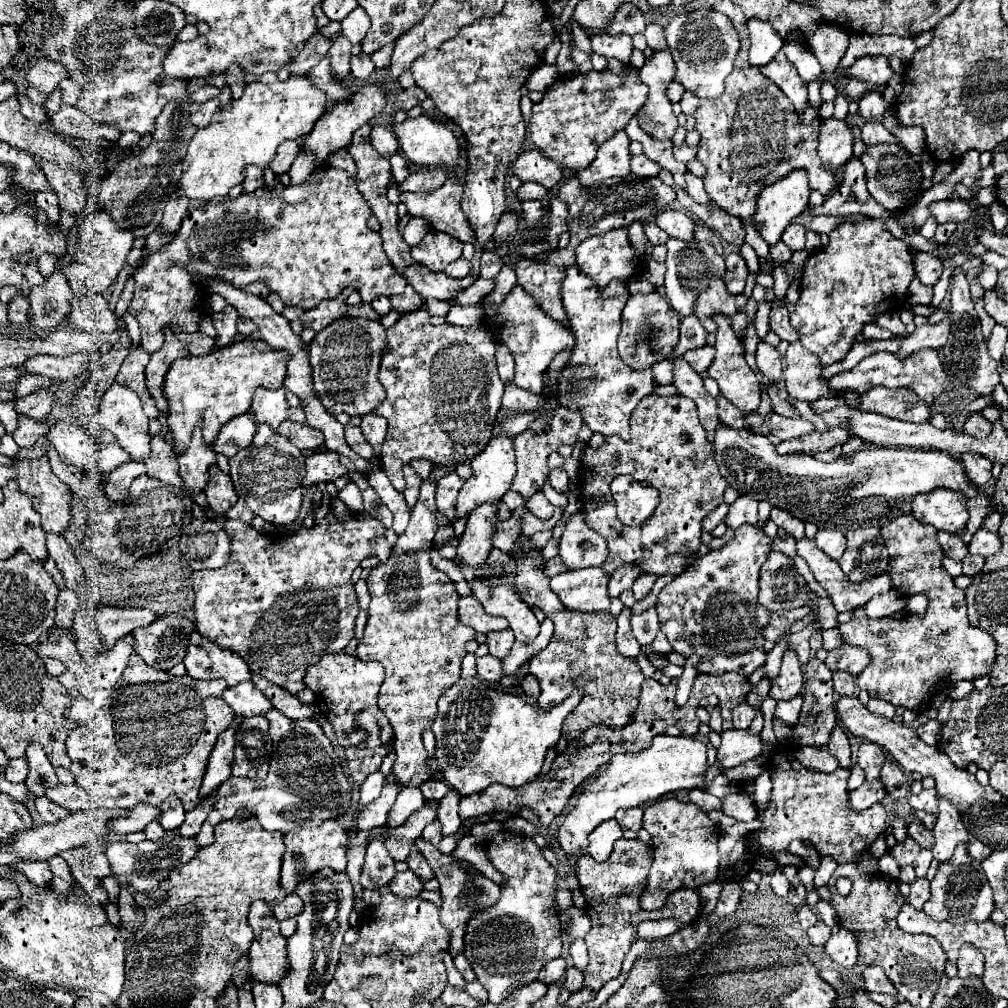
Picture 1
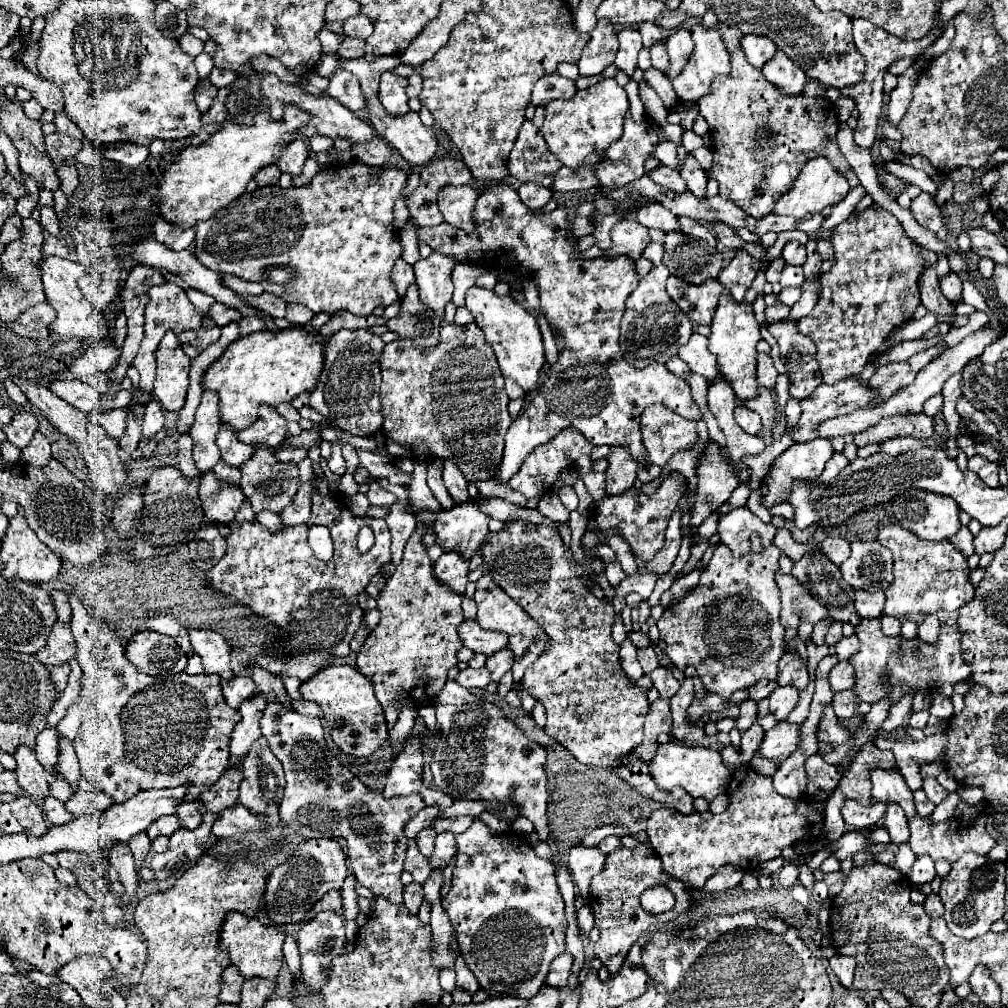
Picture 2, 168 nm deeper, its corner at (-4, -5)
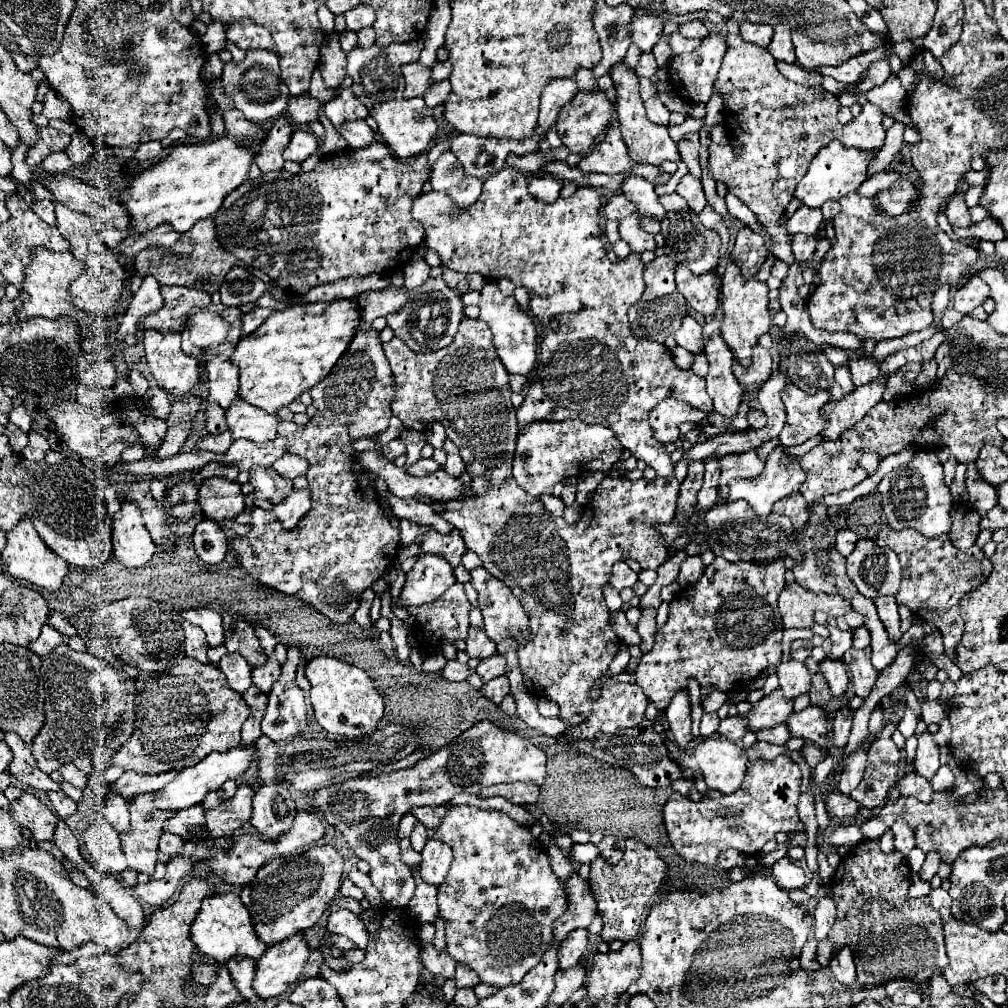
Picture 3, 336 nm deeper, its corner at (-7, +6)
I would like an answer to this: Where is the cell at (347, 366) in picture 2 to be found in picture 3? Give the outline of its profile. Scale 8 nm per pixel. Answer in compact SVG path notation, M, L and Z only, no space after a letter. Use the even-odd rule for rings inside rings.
M357 331L349 349L331 373L311 391L317 413L305 426L280 422L277 439L267 443L233 441L225 455L194 450L178 454L173 469L192 471L209 462L233 463L239 471L251 465L269 467L285 453L295 453L309 463L307 481L311 509L292 531L286 531L272 511L254 506L253 527L247 535L233 539L233 549L243 569L255 579L281 593L299 597L317 607L333 623L347 623L359 605L359 595L369 589L395 559L399 529L383 515L377 501L375 473L367 471L351 443L361 437L375 437L389 427L395 381L377 331Z

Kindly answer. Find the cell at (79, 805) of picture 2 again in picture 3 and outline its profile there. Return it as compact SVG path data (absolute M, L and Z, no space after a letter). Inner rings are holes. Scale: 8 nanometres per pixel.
M125 771L121 775L121 779L117 779L115 783L109 785L109 789L119 791L123 797L131 799L135 795L141 793L151 793L151 791L159 791L163 789L169 781L173 781L179 775L179 771L171 771L171 773L159 773L159 775L141 775L135 771Z

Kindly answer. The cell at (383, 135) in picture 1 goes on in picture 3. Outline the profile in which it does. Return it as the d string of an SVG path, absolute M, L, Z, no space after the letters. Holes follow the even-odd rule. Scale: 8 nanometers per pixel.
M351 121L351 123L343 123L341 125L341 135L343 139L353 147L365 147L375 139L375 133L371 131L371 127L365 121Z

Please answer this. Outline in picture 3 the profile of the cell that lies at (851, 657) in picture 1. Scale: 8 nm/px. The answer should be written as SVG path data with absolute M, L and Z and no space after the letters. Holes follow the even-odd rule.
M825 659L825 661L819 663L819 669L821 669L821 673L823 673L823 677L825 677L825 681L827 681L829 689L831 689L831 695L841 697L845 693L845 689L847 689L847 683L849 683L845 663L839 661L839 659L837 661Z

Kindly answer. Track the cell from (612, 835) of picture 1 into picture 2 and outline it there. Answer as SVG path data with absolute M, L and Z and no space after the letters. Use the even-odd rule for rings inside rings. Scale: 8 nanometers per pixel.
M574 846L568 854L568 868L572 880L576 882L578 894L588 900L590 896L590 880L592 876L600 874L606 862L606 854L598 846Z

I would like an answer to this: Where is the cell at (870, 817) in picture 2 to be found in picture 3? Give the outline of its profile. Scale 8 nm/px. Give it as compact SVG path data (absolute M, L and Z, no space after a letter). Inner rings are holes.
M831 793L825 797L825 809L829 813L829 817L853 817L857 815L857 809L859 809L859 803L853 801L851 797L845 797L841 793Z

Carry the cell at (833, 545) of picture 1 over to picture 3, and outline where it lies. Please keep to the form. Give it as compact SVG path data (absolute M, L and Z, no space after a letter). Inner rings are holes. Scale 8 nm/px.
M843 529L843 531L839 531L837 533L837 545L835 545L835 549L843 555L843 557L847 557L853 549L855 549L855 543L857 543L857 533L855 531L849 531L849 529Z

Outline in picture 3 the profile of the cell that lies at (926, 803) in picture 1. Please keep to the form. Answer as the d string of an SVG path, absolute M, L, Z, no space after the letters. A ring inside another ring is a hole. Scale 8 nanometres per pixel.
M911 773L911 775L905 775L899 783L899 793L901 795L913 795L917 797L919 801L923 803L929 803L931 801L931 795L933 795L933 789L929 785L929 781L923 781L923 777L919 777L917 773Z

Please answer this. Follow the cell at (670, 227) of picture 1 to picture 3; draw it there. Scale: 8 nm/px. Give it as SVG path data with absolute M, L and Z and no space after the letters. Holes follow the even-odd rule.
M629 175L621 183L621 193L639 207L639 213L653 215L657 219L665 217L665 209L659 203L659 197L653 191L653 185L641 175Z

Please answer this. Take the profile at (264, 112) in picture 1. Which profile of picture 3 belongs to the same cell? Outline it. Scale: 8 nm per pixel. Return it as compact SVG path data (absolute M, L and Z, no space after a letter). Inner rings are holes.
M229 135L203 141L197 145L179 145L163 161L139 173L127 189L121 191L119 203L125 205L133 233L145 233L169 223L177 233L185 233L197 221L211 217L223 199L249 177L253 153L235 145Z

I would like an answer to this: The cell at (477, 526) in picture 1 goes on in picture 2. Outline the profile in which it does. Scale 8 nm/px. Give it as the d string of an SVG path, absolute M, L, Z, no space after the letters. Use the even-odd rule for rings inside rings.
M444 552L434 562L434 574L440 582L448 584L454 592L462 594L468 584L470 560L464 560L464 556L460 556L460 552Z

